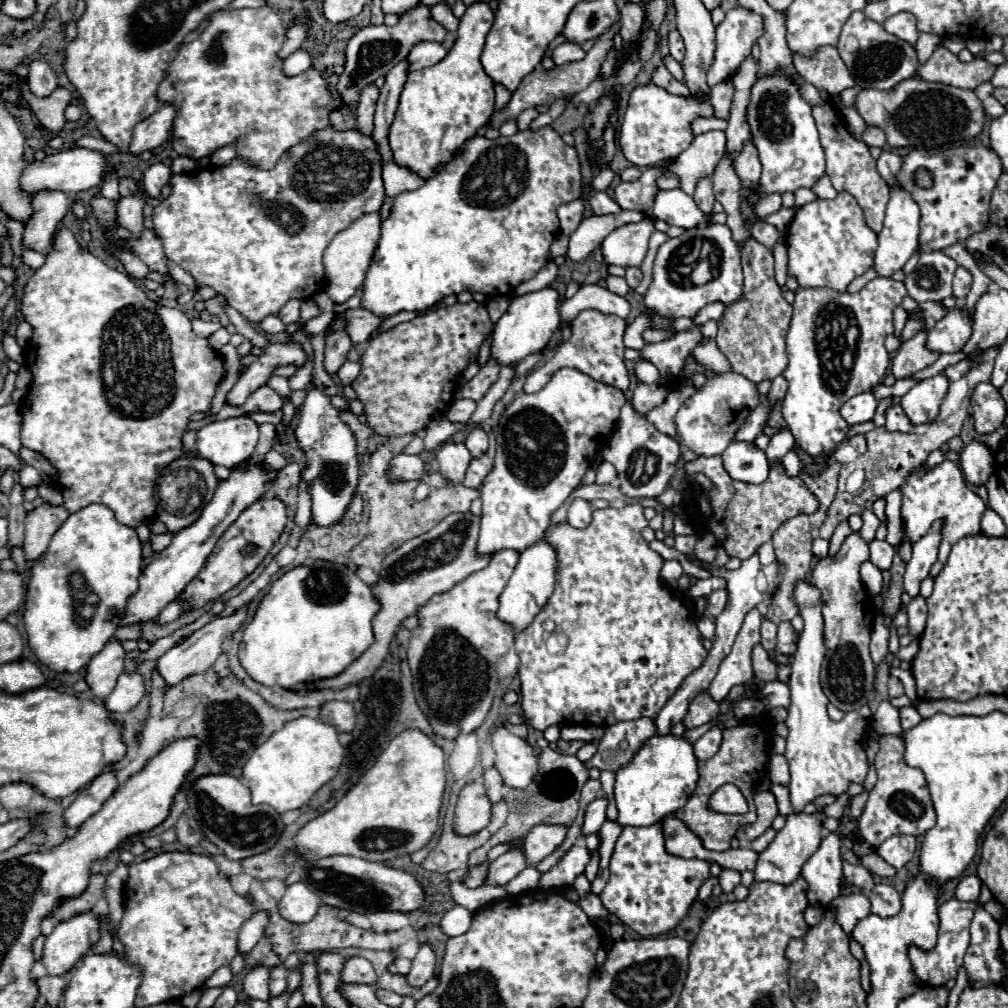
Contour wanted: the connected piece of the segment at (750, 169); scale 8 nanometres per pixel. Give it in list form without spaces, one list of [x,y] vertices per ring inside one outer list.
[[[752,136],[748,138],[748,142],[744,142],[744,150],[740,150],[740,154],[736,158],[736,172],[738,172],[744,188],[748,188],[760,180],[762,166],[760,166],[760,158],[756,154],[756,146],[752,144]]]

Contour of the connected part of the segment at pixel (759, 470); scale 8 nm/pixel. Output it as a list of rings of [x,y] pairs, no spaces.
[[[732,442],[724,454],[724,468],[730,478],[748,482],[748,484],[762,484],[768,478],[768,460],[766,454],[754,442]]]

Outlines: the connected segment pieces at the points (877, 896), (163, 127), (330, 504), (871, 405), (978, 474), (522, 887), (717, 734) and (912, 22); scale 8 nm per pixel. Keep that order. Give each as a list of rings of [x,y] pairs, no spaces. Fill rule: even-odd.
[[[876,884],[868,894],[868,898],[872,904],[870,908],[872,914],[888,918],[900,912],[900,894],[890,884]]]
[[[162,104],[156,114],[148,116],[144,122],[140,122],[134,128],[134,138],[130,142],[128,152],[140,154],[144,150],[152,150],[160,146],[168,138],[174,118],[176,118],[176,108],[172,104]]]
[[[310,384],[310,388],[306,390],[306,400],[300,408],[300,424],[296,426],[296,438],[306,454],[308,464],[302,470],[302,478],[310,484],[312,522],[320,526],[330,526],[342,518],[358,484],[356,440],[350,428],[340,420],[340,412],[330,404],[330,396],[326,396],[314,384]]]
[[[856,394],[852,396],[840,410],[842,418],[852,426],[852,424],[862,424],[874,418],[874,412],[878,408],[878,400],[874,394]]]
[[[972,440],[960,452],[960,468],[970,486],[986,486],[988,478],[992,476],[992,466],[994,466],[992,452],[976,440]]]
[[[528,866],[528,868],[522,870],[516,878],[512,878],[512,882],[508,882],[506,890],[508,890],[508,894],[512,894],[512,896],[514,896],[514,894],[520,894],[520,892],[526,892],[526,890],[534,890],[534,888],[538,888],[540,876],[542,876],[540,870]]]
[[[710,728],[704,736],[700,736],[694,742],[694,754],[698,760],[708,760],[716,754],[716,750],[720,748],[722,742],[722,730],[720,728]]]
[[[900,12],[900,14],[894,14],[892,18],[888,18],[884,22],[884,30],[888,30],[890,34],[898,36],[900,40],[908,42],[908,44],[916,44],[918,40],[918,30],[916,30],[916,18],[908,12]]]

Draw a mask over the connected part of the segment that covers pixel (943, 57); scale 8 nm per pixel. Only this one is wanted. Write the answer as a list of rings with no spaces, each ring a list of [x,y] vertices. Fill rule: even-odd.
[[[938,46],[934,54],[918,66],[918,76],[926,82],[940,82],[950,84],[956,88],[970,88],[974,90],[982,82],[988,82],[994,76],[996,66],[988,64],[984,58],[974,58],[972,62],[964,64],[944,46]]]

